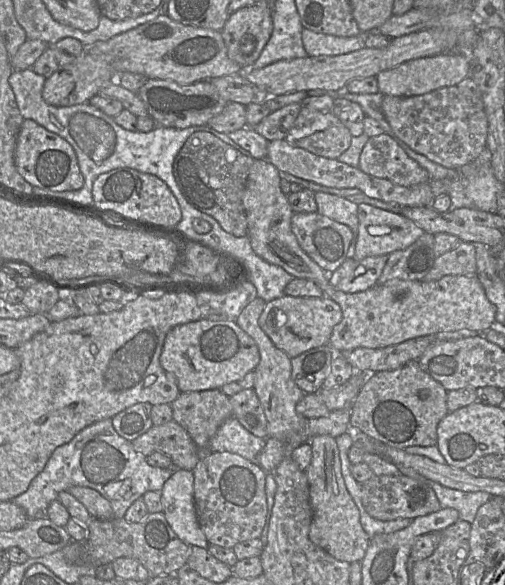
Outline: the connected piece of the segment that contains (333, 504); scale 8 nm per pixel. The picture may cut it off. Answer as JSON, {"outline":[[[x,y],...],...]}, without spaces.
{"outline":[[[317,435],[310,440],[310,445],[312,460],[305,471],[313,512],[309,539],[339,561],[361,562],[370,538],[360,523],[359,510],[346,488],[336,440],[329,435]]]}

